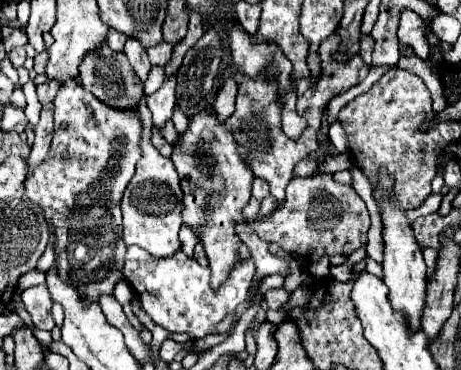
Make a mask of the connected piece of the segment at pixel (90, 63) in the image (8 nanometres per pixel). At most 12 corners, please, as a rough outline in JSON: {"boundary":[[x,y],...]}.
{"boundary":[[107,43],[79,65],[85,89],[111,107],[137,107],[143,83]]}

